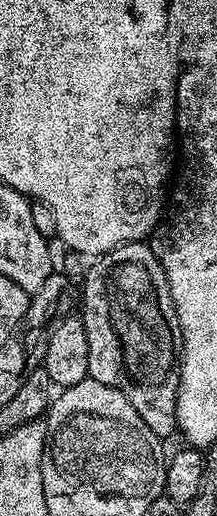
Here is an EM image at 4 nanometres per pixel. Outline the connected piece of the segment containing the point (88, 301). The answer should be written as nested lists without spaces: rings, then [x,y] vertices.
[[[143,240],[127,242],[124,246],[119,246],[117,249],[109,251],[108,254],[98,255],[92,262],[95,263],[88,268],[87,275],[83,278],[83,310],[81,309],[83,327],[89,340],[89,377],[101,384],[109,384],[109,388],[117,388],[117,392],[124,394],[129,400],[129,404],[133,404],[133,408],[137,408],[137,416],[141,416],[141,420],[145,420],[145,424],[149,424],[151,431],[159,439],[167,440],[167,437],[171,433],[174,435],[177,430],[175,425],[175,409],[177,408],[177,392],[179,391],[179,368],[177,365],[175,307],[170,303],[171,289],[167,283],[163,265],[160,264],[159,257],[155,254],[154,249]]]

